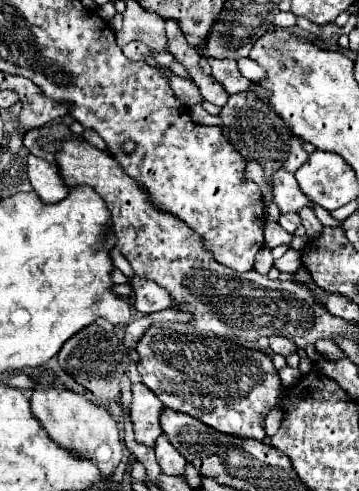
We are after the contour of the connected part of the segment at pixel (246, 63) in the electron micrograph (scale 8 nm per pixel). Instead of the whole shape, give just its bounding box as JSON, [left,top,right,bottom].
[237,57,266,82]

